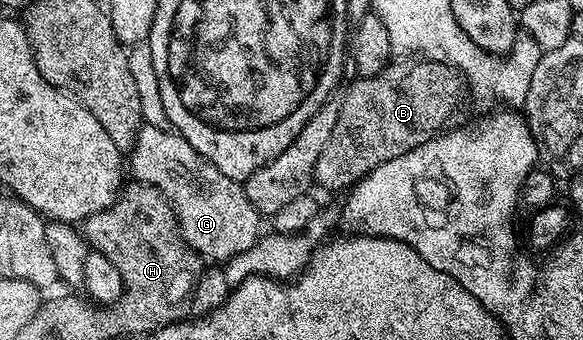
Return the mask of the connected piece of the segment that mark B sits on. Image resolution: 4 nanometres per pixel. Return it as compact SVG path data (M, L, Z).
M412 58L403 62L405 64L389 63L377 76L353 79L348 93L342 96L338 126L334 126L330 142L326 142L326 146L322 146L322 154L318 154L314 177L317 185L321 184L332 192L338 191L339 188L351 189L356 181L372 173L382 162L400 160L415 148L423 149L445 131L443 128L451 122L452 115L459 110L460 103L464 100L466 81L463 75L447 62L432 62L429 63L432 64L429 68L424 65L427 63L417 62Z

